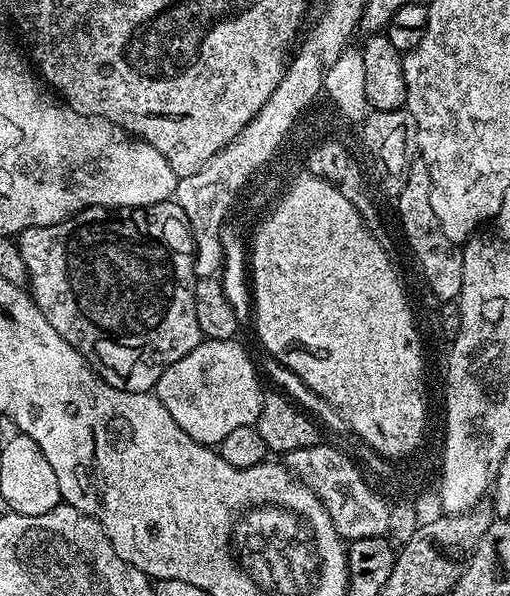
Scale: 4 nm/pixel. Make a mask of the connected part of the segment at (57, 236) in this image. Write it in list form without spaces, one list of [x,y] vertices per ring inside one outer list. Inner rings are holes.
[[[174,200],[157,202],[145,208],[111,208],[109,206],[89,206],[75,214],[73,218],[66,218],[51,226],[33,226],[23,230],[17,235],[16,241],[20,248],[20,256],[24,256],[26,265],[26,277],[28,279],[28,293],[34,299],[34,304],[44,312],[44,320],[80,352],[80,356],[94,369],[98,377],[103,378],[112,388],[132,392],[133,394],[144,394],[153,391],[160,376],[171,366],[176,364],[192,348],[203,341],[200,332],[200,324],[196,324],[196,308],[194,307],[194,240],[193,232],[190,230],[188,217],[184,209],[180,208]]]

